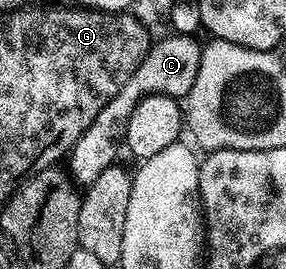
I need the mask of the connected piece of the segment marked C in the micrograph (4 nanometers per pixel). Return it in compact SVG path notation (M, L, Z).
M171 32L169 34L170 37L162 37L153 42L150 46L150 50L146 52L144 55L144 59L140 63L140 67L136 67L136 71L132 71L132 76L128 78L128 83L124 83L124 87L120 87L120 91L116 91L116 95L112 95L112 99L108 99L108 103L104 107L104 111L100 111L100 115L96 115L96 119L92 119L92 123L88 127L88 131L84 131L84 135L80 135L80 139L77 143L70 148L69 154L68 154L68 162L70 161L70 171L68 169L69 176L73 178L75 177L76 180L79 181L80 185L82 187L85 187L87 185L90 185L92 182L94 182L98 176L100 175L100 171L104 171L107 167L109 167L112 164L115 164L119 160L118 158L118 145L120 149L120 142L125 138L126 135L126 121L130 116L132 115L132 111L134 108L136 108L137 105L139 105L145 97L151 97L152 94L156 95L164 95L165 97L172 97L175 99L184 99L188 95L188 91L192 91L192 83L196 83L196 71L200 71L200 55L202 54L202 45L197 42L198 40L195 36L185 36L180 33Z

